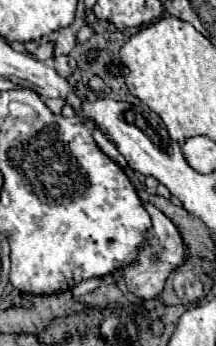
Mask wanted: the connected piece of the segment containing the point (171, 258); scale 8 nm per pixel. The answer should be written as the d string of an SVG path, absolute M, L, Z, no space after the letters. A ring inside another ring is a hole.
M144 204L144 208L152 218L152 228L146 232L146 238L138 250L136 262L124 266L122 270L124 270L124 280L126 280L128 290L136 298L148 300L148 298L158 296L164 290L164 284L166 284L166 278L170 276L170 272L184 262L184 244L182 244L178 228L158 208L154 208L152 204Z

